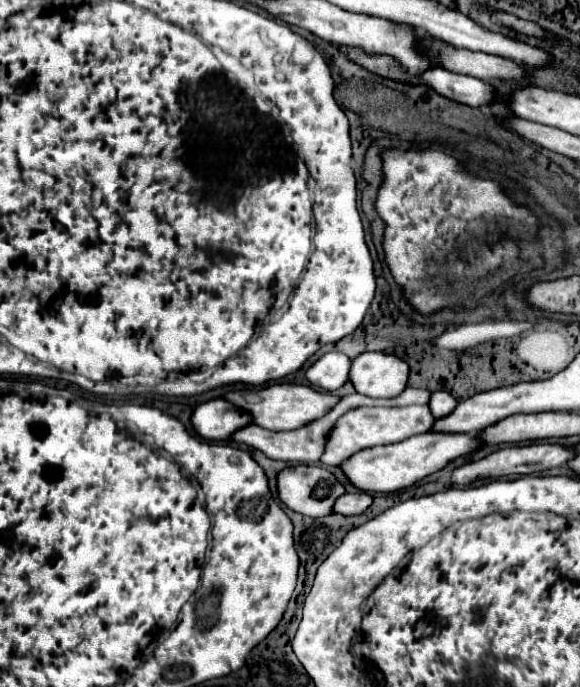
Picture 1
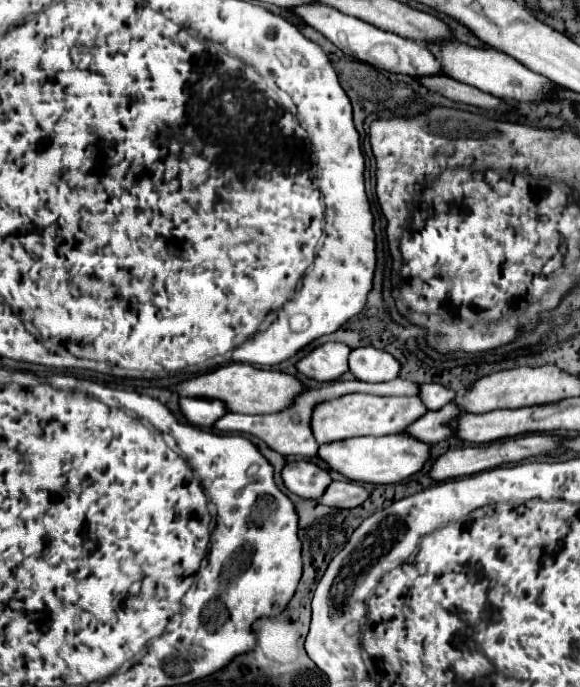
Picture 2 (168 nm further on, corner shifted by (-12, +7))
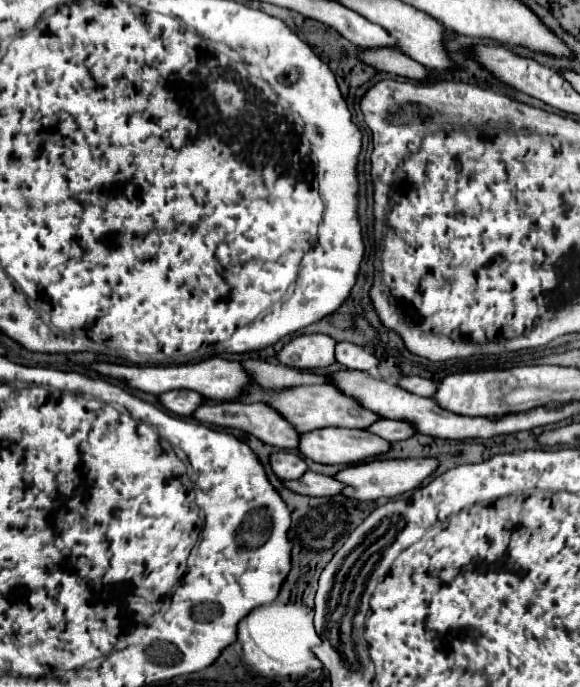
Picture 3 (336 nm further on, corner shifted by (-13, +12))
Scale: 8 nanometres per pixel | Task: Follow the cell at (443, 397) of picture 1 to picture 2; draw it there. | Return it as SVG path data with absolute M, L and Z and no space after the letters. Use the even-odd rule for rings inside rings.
M425 383L421 385L421 401L425 403L427 409L441 409L443 405L451 403L455 399L455 391L443 387L443 385L437 385L437 383Z

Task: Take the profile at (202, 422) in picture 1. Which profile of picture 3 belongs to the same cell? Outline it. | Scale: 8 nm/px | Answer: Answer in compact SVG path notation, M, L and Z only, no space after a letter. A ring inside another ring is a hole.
M172 390L168 394L160 394L158 402L178 416L192 416L192 412L202 404L202 396L192 390Z

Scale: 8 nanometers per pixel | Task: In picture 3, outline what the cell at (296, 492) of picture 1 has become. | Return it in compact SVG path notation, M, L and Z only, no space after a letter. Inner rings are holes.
M292 452L270 454L270 466L280 480L296 480L296 478L300 478L300 474L304 474L308 470L306 462Z

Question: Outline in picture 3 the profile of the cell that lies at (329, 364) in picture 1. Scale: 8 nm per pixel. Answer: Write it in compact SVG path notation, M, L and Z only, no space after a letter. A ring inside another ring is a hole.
M300 334L284 344L276 358L284 366L300 370L326 368L334 362L334 346L336 342L326 334Z

